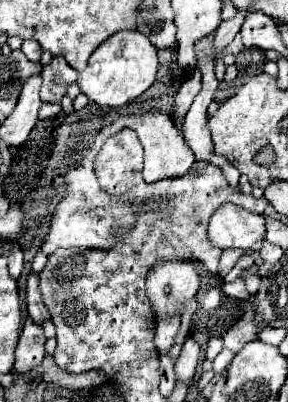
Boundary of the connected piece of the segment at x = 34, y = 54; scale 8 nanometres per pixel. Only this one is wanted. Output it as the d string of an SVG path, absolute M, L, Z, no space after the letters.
M28 39L28 41L22 43L22 51L24 51L24 55L26 55L30 61L36 61L36 63L38 63L40 53L42 53L42 49L38 47L38 43L34 43L32 39Z

